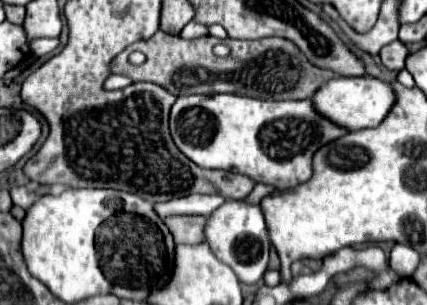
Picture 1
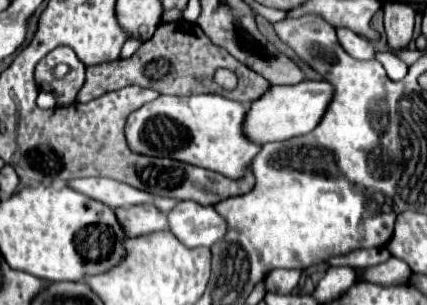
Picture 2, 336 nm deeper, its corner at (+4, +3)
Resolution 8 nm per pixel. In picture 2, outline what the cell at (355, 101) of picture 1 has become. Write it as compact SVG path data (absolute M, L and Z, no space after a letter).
M303 80L291 86L271 86L261 98L257 98L249 106L245 120L243 120L243 134L247 140L259 146L267 142L287 140L293 136L307 134L323 118L323 110L327 108L331 96L333 96L333 88L325 80L319 80L319 82Z

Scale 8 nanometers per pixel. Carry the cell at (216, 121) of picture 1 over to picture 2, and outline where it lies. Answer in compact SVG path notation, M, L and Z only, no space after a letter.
M161 94L153 102L131 112L125 126L125 136L131 152L143 156L161 156L187 162L199 168L215 170L227 178L241 178L245 166L251 164L253 156L261 146L247 142L243 136L243 116L247 106L221 96L167 96Z

